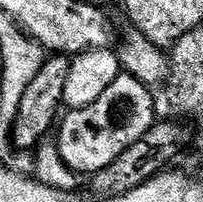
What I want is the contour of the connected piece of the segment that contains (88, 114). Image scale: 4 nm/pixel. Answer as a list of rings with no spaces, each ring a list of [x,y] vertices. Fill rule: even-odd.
[[[121,73],[95,100],[95,104],[87,104],[81,110],[69,110],[60,119],[59,129],[56,131],[55,143],[64,165],[71,171],[78,170],[81,174],[92,176],[105,170],[111,160],[123,156],[139,136],[151,129],[155,121],[157,106],[153,103],[154,91],[145,86],[135,76]]]

